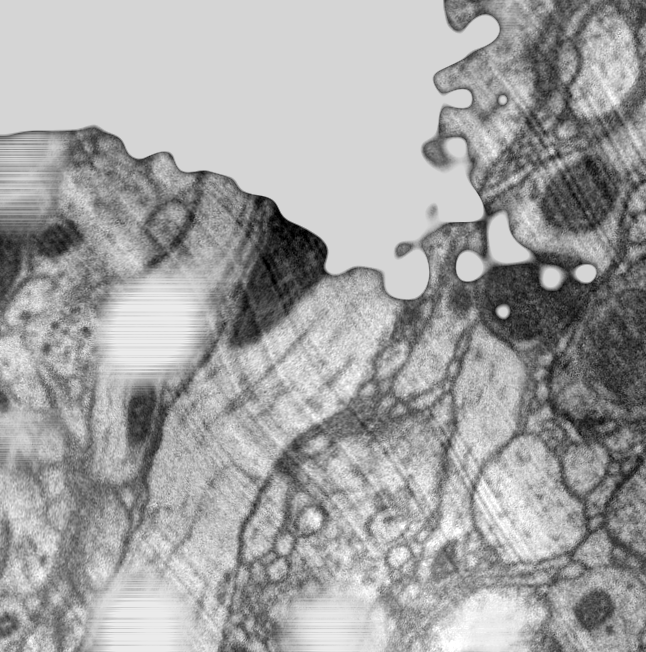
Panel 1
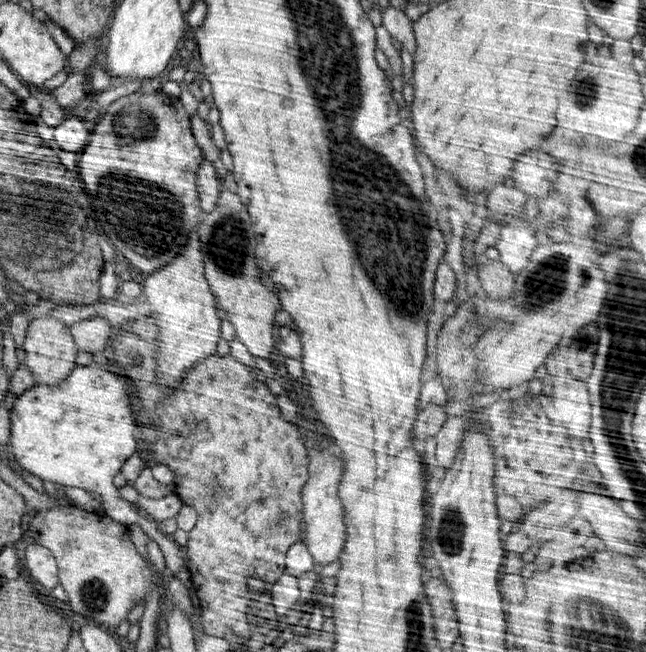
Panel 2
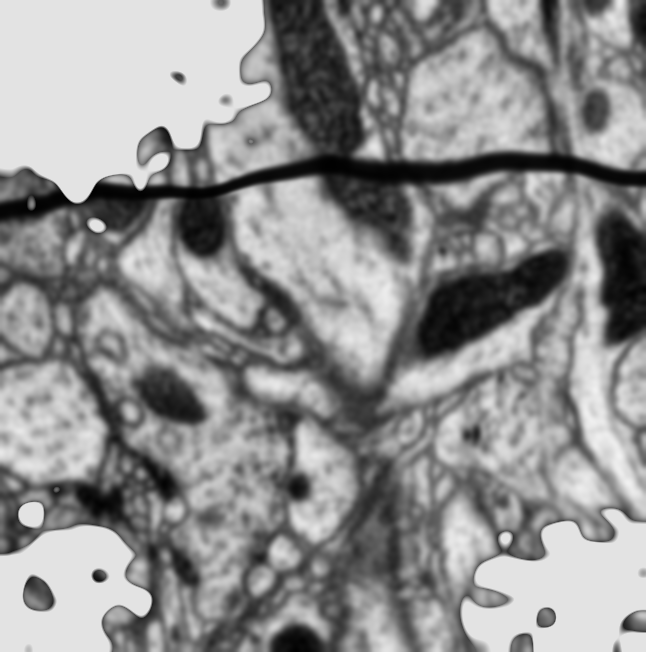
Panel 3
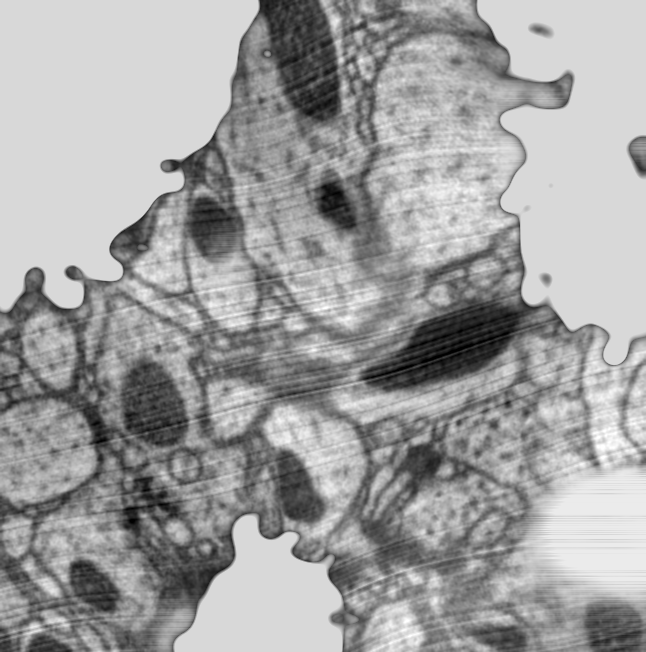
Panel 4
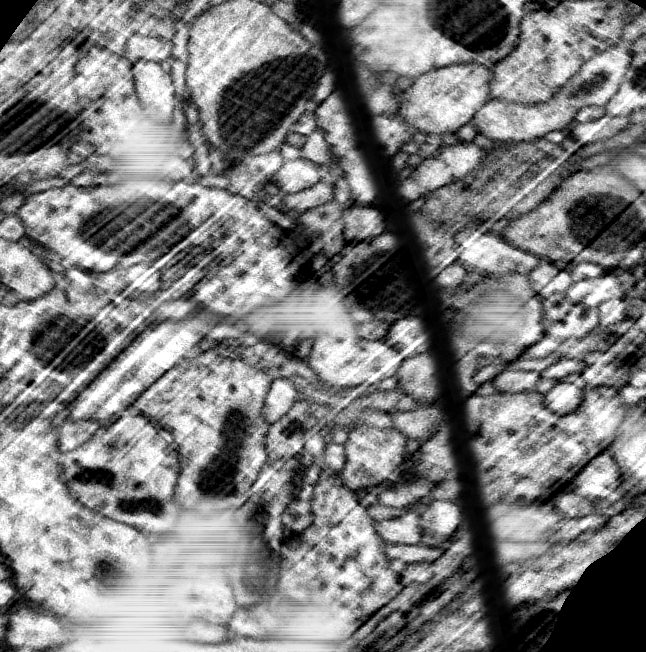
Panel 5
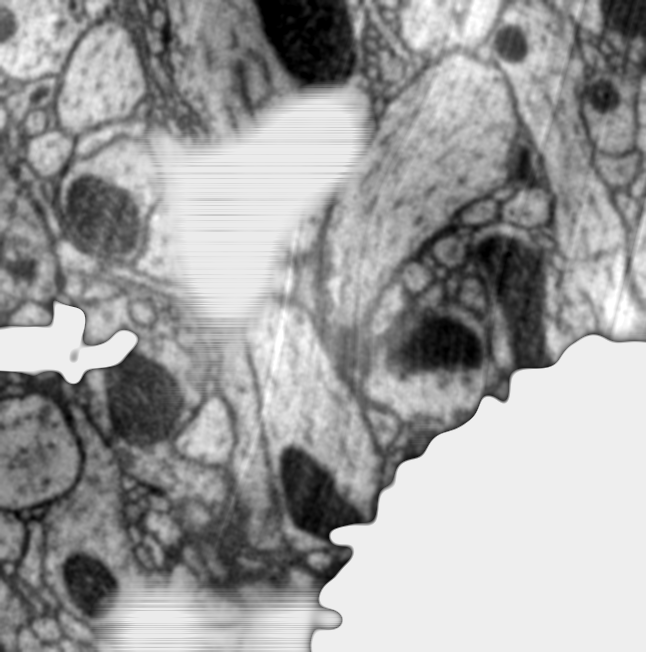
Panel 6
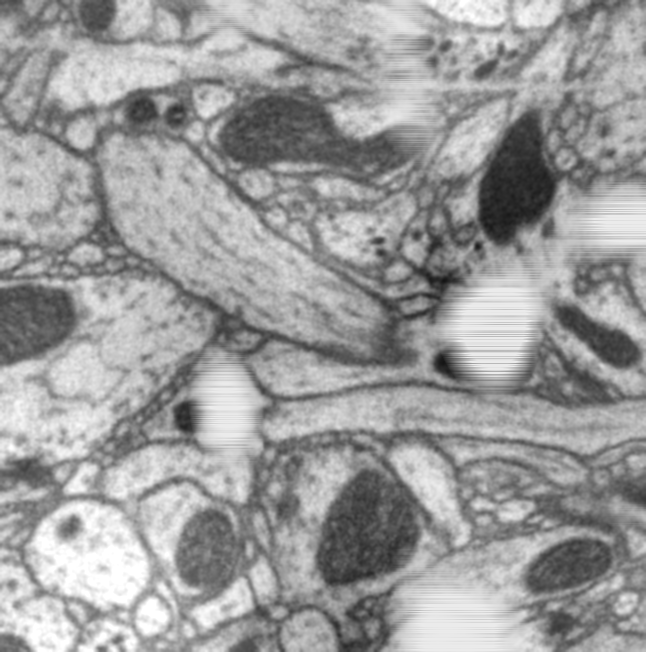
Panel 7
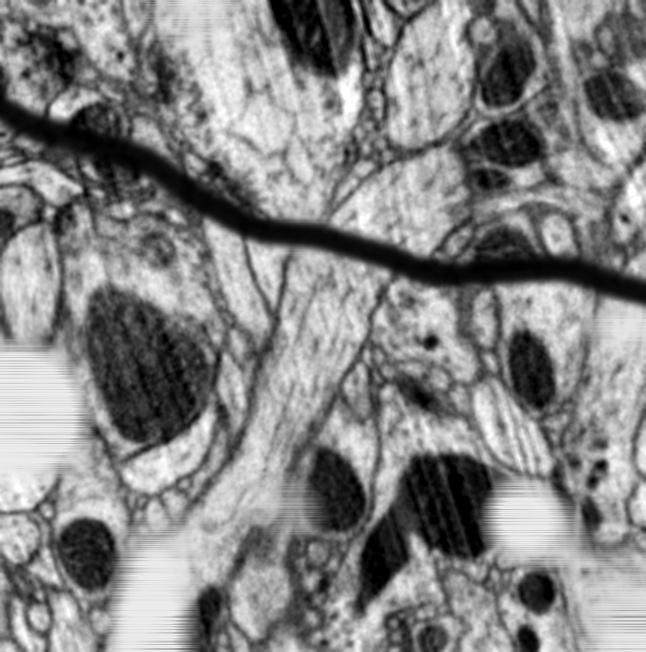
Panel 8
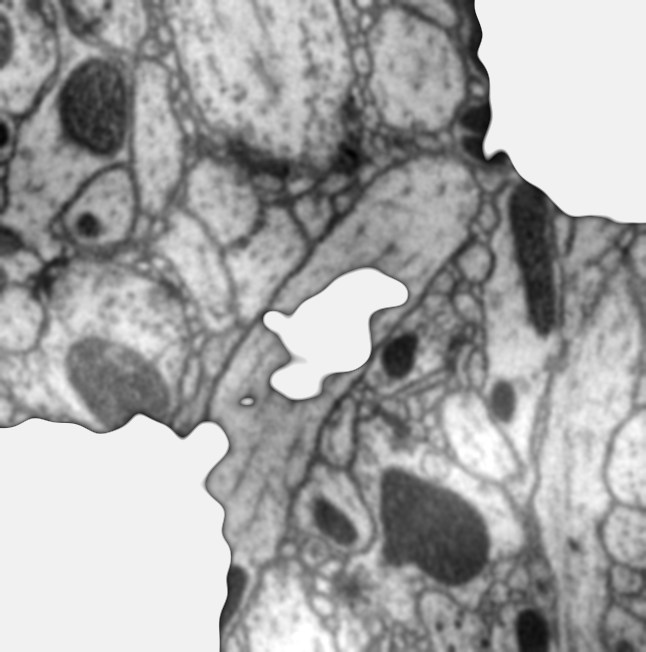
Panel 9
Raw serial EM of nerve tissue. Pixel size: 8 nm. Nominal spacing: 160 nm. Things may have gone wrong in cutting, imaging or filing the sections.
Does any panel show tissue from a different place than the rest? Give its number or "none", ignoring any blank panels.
5

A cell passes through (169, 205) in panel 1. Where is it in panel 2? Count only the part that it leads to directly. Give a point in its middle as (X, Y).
(496, 281)

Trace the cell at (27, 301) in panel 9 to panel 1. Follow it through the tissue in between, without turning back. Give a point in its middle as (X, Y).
(584, 463)

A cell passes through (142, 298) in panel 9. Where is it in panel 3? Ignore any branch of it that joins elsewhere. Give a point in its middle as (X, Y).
(232, 463)

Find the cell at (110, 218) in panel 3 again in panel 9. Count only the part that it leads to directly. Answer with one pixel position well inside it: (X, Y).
(101, 217)

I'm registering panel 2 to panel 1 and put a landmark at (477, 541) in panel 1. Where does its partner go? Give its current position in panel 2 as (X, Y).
(124, 472)

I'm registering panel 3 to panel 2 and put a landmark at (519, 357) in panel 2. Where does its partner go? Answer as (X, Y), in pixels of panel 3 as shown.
(516, 326)

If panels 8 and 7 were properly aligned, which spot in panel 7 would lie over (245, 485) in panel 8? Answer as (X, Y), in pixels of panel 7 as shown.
(490, 436)

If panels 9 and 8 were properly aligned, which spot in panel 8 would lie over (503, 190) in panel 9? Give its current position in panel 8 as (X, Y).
(475, 213)

